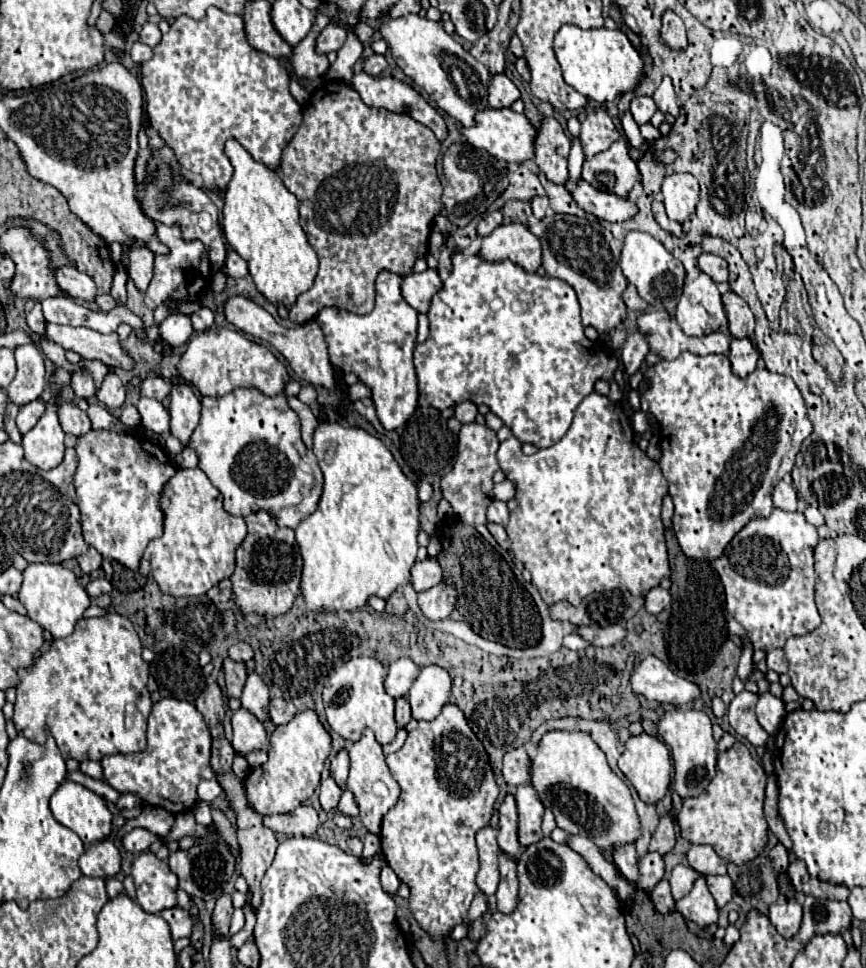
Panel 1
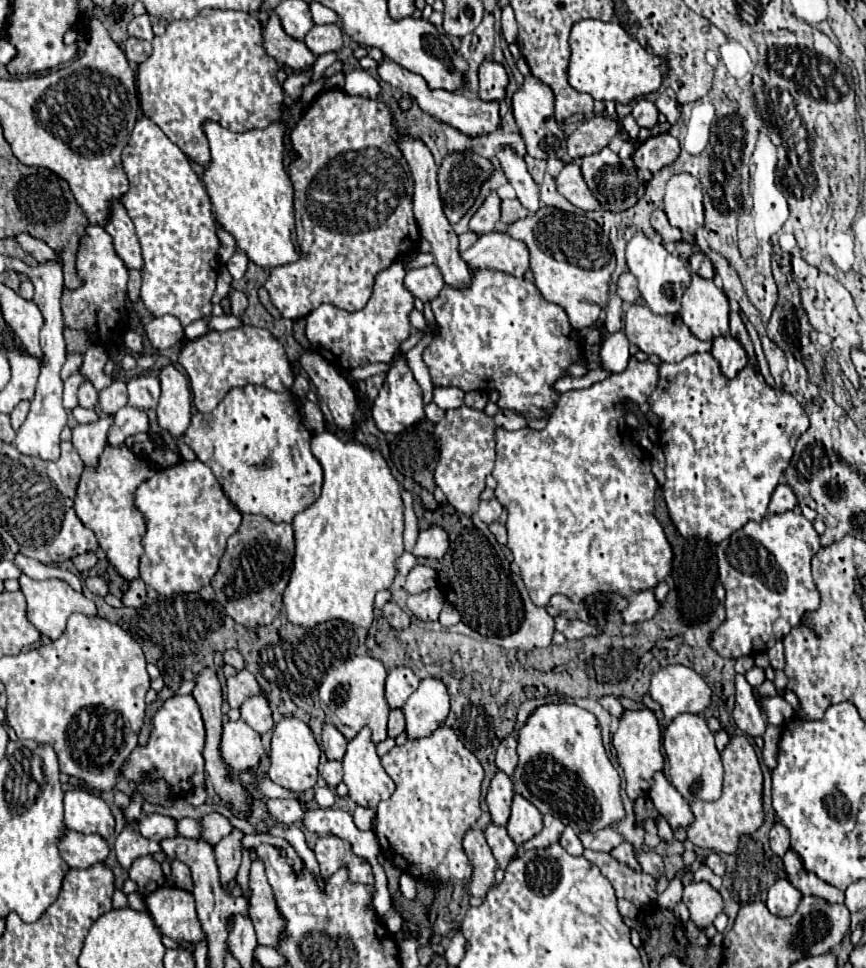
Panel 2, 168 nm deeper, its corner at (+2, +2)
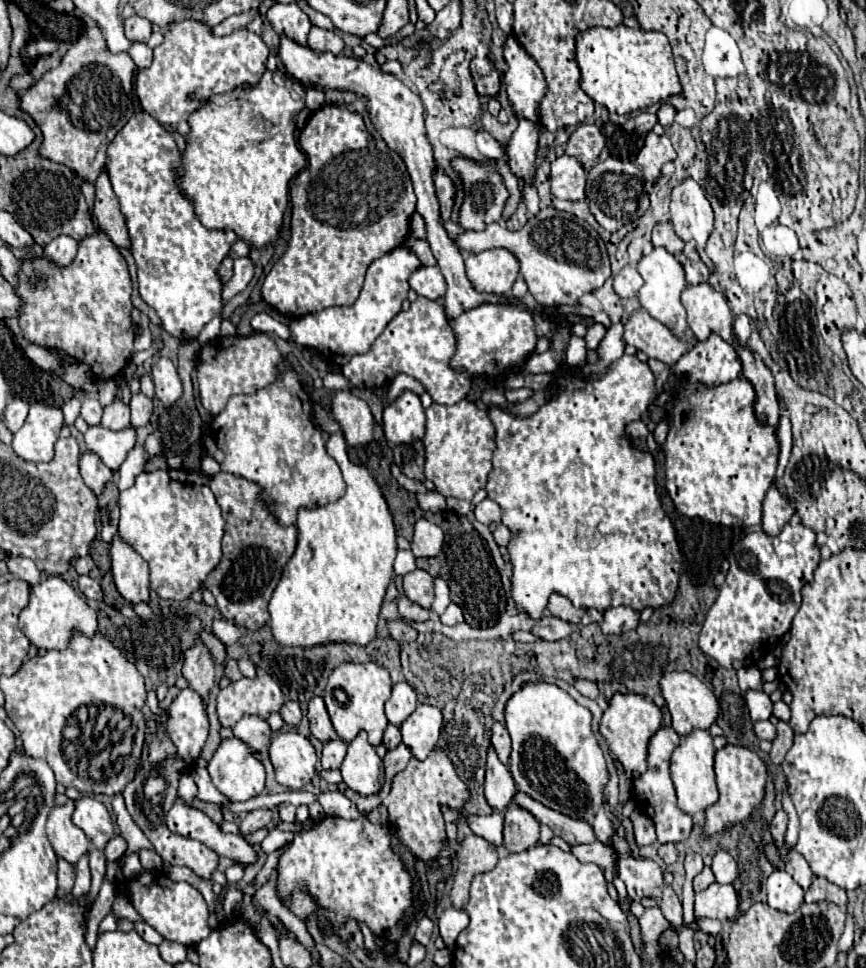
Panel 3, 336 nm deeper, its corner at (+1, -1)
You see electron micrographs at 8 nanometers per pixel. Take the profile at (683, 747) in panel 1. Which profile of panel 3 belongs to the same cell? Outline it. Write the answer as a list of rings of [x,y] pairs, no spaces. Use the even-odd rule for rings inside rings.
[[[694,728],[690,734],[686,734],[680,740],[678,748],[672,752],[670,774],[672,774],[672,782],[678,796],[678,808],[690,816],[694,816],[696,812],[704,812],[708,806],[712,806],[718,800],[714,754],[716,754],[716,748],[712,744],[712,736],[700,728]]]

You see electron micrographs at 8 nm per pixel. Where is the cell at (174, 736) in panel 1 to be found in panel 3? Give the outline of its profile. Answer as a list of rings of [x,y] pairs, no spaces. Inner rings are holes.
[[[184,688],[168,708],[166,734],[176,746],[176,752],[184,764],[194,764],[208,738],[208,716],[202,698]]]

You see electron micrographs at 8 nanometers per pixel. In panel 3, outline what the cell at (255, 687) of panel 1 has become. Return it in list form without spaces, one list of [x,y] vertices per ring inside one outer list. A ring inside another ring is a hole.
[[[244,716],[242,720],[238,720],[238,724],[234,726],[234,736],[242,738],[244,742],[248,742],[256,752],[260,752],[264,746],[270,744],[272,740],[272,730],[270,724],[266,720],[262,720],[260,716]]]

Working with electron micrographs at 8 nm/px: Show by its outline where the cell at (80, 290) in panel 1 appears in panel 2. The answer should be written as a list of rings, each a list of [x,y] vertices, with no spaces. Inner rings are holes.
[[[19,233],[19,235],[15,235],[15,239],[17,239],[17,243],[21,245],[21,249],[27,251],[27,253],[31,253],[39,263],[57,257],[57,253],[55,253],[45,241],[35,239],[35,237],[31,237],[29,233]]]

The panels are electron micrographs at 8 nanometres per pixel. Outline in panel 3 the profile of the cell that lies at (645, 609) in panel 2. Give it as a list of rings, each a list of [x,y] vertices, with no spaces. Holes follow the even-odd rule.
[[[616,606],[616,608],[608,608],[604,612],[604,622],[602,622],[602,630],[606,634],[624,634],[628,630],[638,628],[640,624],[640,612],[630,608],[630,606]]]

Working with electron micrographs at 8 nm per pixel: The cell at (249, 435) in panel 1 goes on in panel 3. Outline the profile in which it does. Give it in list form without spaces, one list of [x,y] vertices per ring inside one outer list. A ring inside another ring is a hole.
[[[286,360],[282,362],[282,368],[284,370],[280,370],[278,380],[274,384],[254,394],[230,396],[222,414],[216,416],[212,424],[208,426],[208,430],[204,432],[204,448],[206,448],[206,454],[220,464],[222,472],[230,472],[234,476],[240,476],[258,484],[260,488],[258,500],[268,508],[268,512],[278,520],[278,524],[290,526],[290,524],[296,524],[296,514],[302,506],[314,508],[318,504],[334,502],[342,496],[342,492],[346,490],[346,484],[342,480],[336,460],[330,458],[324,450],[328,434],[324,434],[310,418],[312,404],[308,394],[302,390],[296,372],[290,368]]]

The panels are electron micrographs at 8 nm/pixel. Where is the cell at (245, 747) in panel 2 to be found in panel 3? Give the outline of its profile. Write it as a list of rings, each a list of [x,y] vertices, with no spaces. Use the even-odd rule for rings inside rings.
[[[236,736],[224,738],[224,740],[220,742],[218,750],[214,752],[214,756],[212,756],[210,764],[208,764],[208,772],[210,772],[212,784],[214,784],[224,796],[228,796],[232,802],[242,802],[242,800],[254,798],[254,796],[258,796],[258,794],[264,790],[266,774],[264,774],[262,762],[254,756],[252,748],[250,748],[244,740],[238,740]]]

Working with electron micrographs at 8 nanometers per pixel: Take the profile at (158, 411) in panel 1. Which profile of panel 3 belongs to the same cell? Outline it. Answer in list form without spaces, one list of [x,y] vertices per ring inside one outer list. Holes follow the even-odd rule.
[[[98,424],[88,428],[88,432],[84,434],[84,440],[88,450],[98,454],[108,468],[116,470],[124,462],[128,450],[134,448],[136,444],[136,428],[130,426],[130,428],[124,428],[122,432],[110,432],[108,428],[102,428]]]

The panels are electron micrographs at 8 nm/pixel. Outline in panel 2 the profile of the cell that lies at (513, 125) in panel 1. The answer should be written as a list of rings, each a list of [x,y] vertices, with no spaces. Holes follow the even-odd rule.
[[[383,61],[379,63],[379,77],[395,87],[399,87],[405,95],[409,95],[411,99],[417,101],[417,105],[429,113],[431,117],[459,129],[461,133],[469,135],[469,137],[475,137],[475,135],[483,135],[483,133],[491,133],[495,131],[499,125],[501,125],[501,119],[499,119],[499,103],[497,101],[481,101],[481,99],[469,99],[461,93],[451,93],[451,91],[445,91],[445,89],[431,89],[427,85],[427,81],[421,77],[421,75],[415,75],[415,73],[409,73],[407,69],[403,69],[401,65],[393,63],[393,61]]]

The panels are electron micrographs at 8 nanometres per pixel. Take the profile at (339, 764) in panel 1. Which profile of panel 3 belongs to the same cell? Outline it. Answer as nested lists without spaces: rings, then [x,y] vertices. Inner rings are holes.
[[[312,698],[308,704],[308,720],[310,720],[310,732],[320,742],[326,740],[338,740],[338,734],[330,722],[330,716],[326,712],[322,698]]]

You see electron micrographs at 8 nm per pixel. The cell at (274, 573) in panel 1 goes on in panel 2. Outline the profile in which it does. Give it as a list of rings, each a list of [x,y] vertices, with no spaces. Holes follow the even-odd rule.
[[[243,515],[239,529],[227,539],[219,571],[213,575],[215,599],[225,611],[247,629],[269,625],[281,611],[281,593],[289,583],[293,569],[293,527],[287,523],[271,523],[261,515]]]

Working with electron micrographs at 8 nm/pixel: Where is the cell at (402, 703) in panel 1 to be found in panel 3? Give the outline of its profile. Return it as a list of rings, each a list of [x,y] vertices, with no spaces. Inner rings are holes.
[[[388,724],[388,728],[384,730],[384,740],[382,740],[382,744],[384,744],[388,750],[392,750],[392,748],[396,748],[400,742],[402,742],[400,728],[394,726],[394,724]]]

